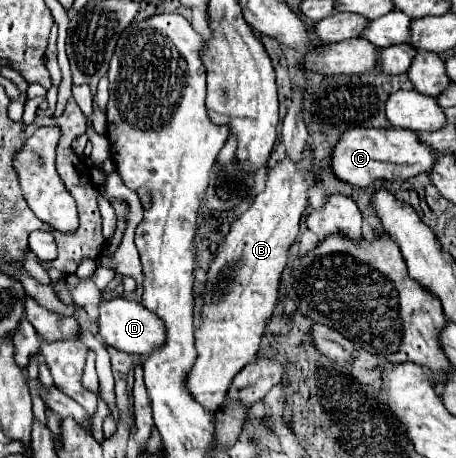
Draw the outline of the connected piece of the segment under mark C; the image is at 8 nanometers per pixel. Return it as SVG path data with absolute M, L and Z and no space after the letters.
M349 128L345 130L331 154L331 172L345 184L355 188L369 188L377 180L407 180L421 172L427 172L433 164L435 154L425 150L421 142L417 142L417 134L411 130L397 128Z

